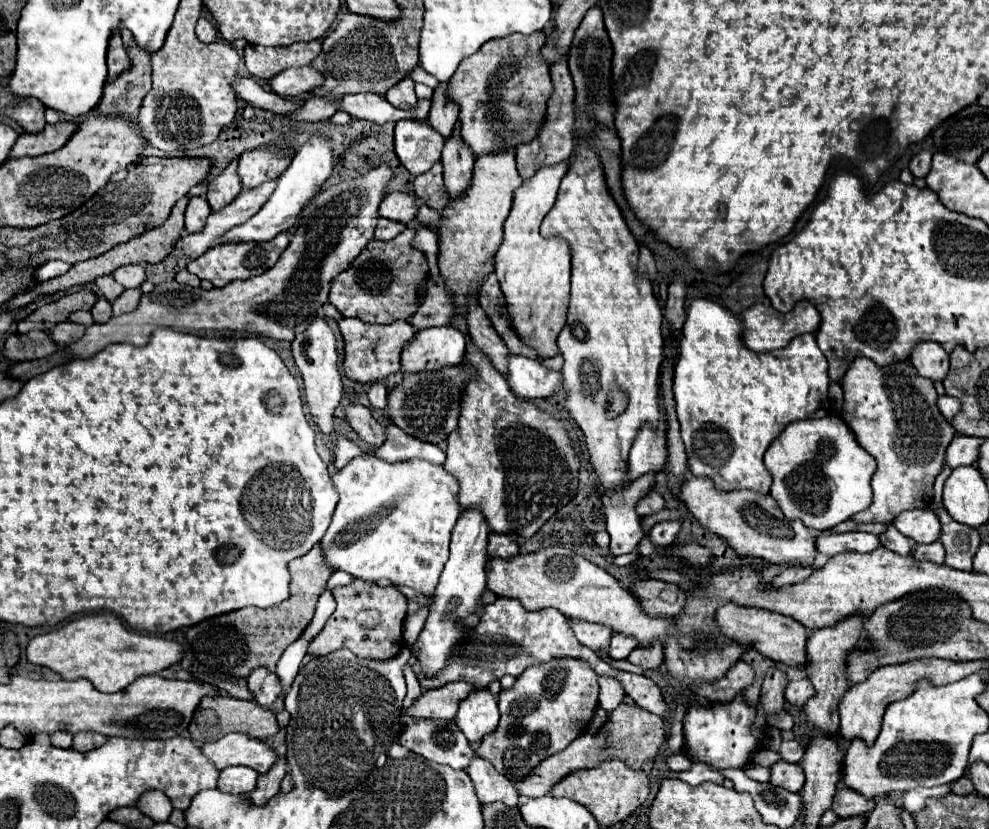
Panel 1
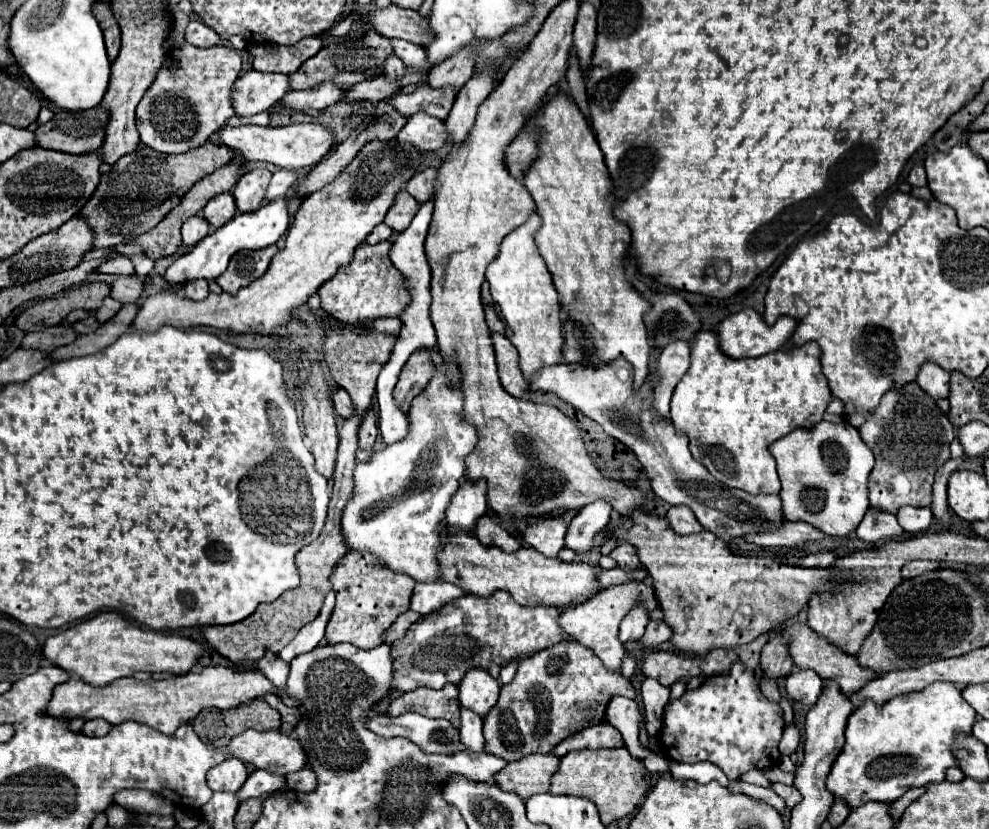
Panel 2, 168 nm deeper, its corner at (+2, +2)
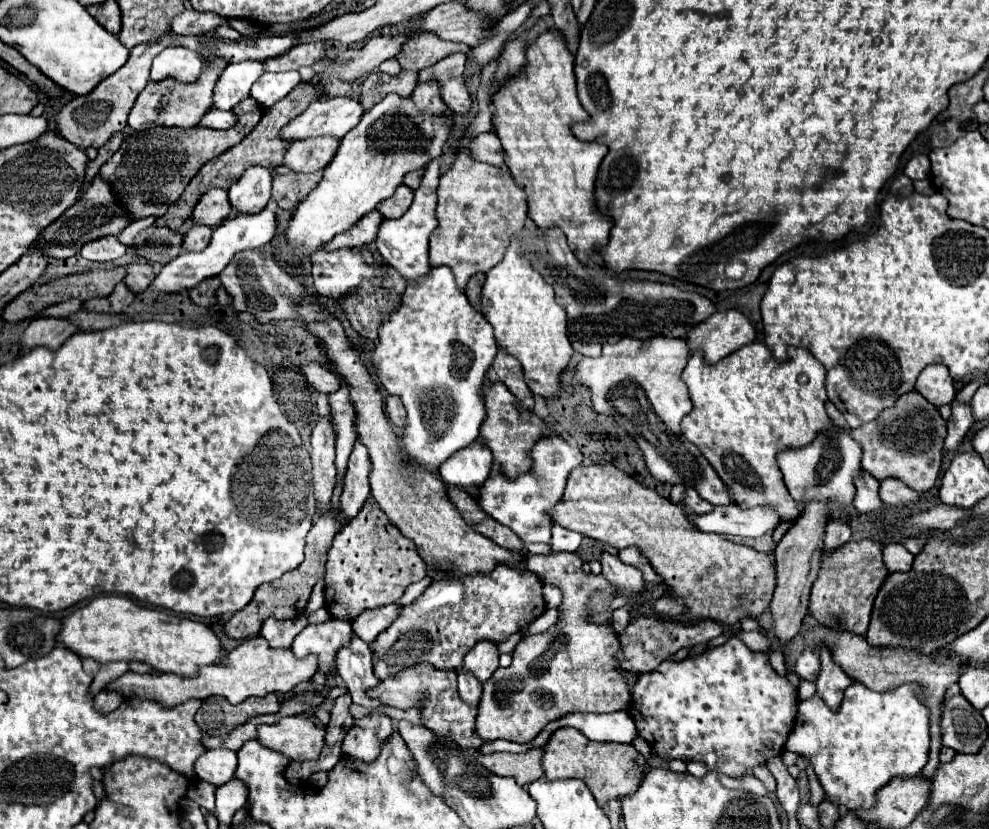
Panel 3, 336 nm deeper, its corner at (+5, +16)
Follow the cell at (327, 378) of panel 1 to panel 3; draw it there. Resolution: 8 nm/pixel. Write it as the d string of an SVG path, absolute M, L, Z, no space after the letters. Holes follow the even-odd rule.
M316 416L312 428L312 478L314 478L314 496L320 512L330 508L332 492L336 486L336 468L334 468L334 432L326 416Z

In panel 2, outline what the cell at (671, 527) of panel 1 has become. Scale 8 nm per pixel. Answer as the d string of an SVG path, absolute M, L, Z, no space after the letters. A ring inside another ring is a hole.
M671 506L667 512L667 520L671 528L679 534L689 534L689 532L701 532L705 530L697 518L693 518L693 512L687 506Z

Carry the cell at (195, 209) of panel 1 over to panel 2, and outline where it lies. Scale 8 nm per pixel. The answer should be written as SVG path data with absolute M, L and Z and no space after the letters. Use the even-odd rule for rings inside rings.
M193 216L189 218L189 222L183 224L183 246L193 248L197 242L201 242L201 238L205 238L209 234L209 224L205 222L203 216Z

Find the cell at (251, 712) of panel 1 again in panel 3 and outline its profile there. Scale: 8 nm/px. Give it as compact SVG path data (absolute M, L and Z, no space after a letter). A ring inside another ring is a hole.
M266 694L262 698L248 698L240 704L230 704L224 696L210 696L202 700L200 710L196 712L196 724L206 734L224 736L236 726L248 722L260 714L276 714L280 710L280 702L276 694Z

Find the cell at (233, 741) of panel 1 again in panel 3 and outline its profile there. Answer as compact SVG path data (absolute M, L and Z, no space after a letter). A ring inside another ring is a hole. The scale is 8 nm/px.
M288 716L276 724L258 726L258 742L290 760L316 760L324 746L324 730L304 716Z

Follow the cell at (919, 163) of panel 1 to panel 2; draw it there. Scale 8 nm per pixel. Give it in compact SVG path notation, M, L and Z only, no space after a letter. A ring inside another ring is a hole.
M913 166L913 170L909 172L907 182L911 186L927 186L927 176L925 176L925 168L923 166Z

